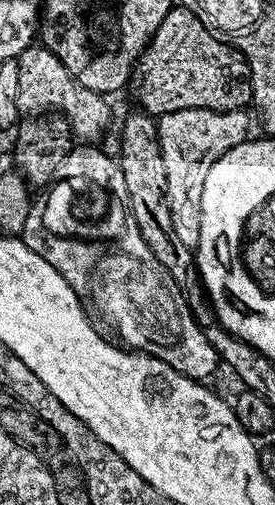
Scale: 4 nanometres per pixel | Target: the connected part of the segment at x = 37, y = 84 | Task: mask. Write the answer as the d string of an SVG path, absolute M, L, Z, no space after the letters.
M30 47L16 58L18 63L18 107L21 114L40 115L45 111L59 111L67 117L72 132L80 139L96 139L108 121L108 105L101 94L83 89L66 71L66 67L48 49Z

